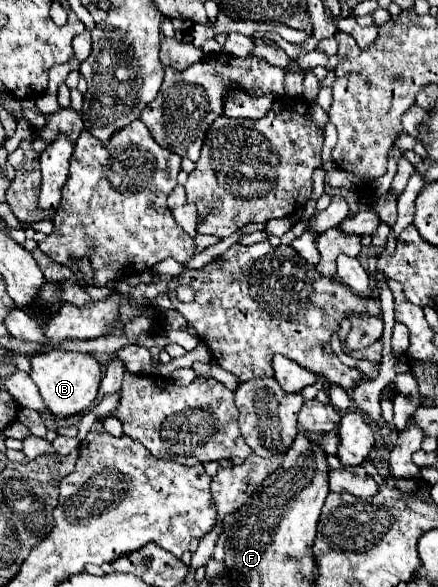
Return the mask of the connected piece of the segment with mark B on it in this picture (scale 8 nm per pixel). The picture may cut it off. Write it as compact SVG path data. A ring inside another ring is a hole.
M51 349L31 357L31 379L37 383L39 393L49 411L57 417L69 417L87 411L97 399L101 375L103 371L99 361L89 353Z

